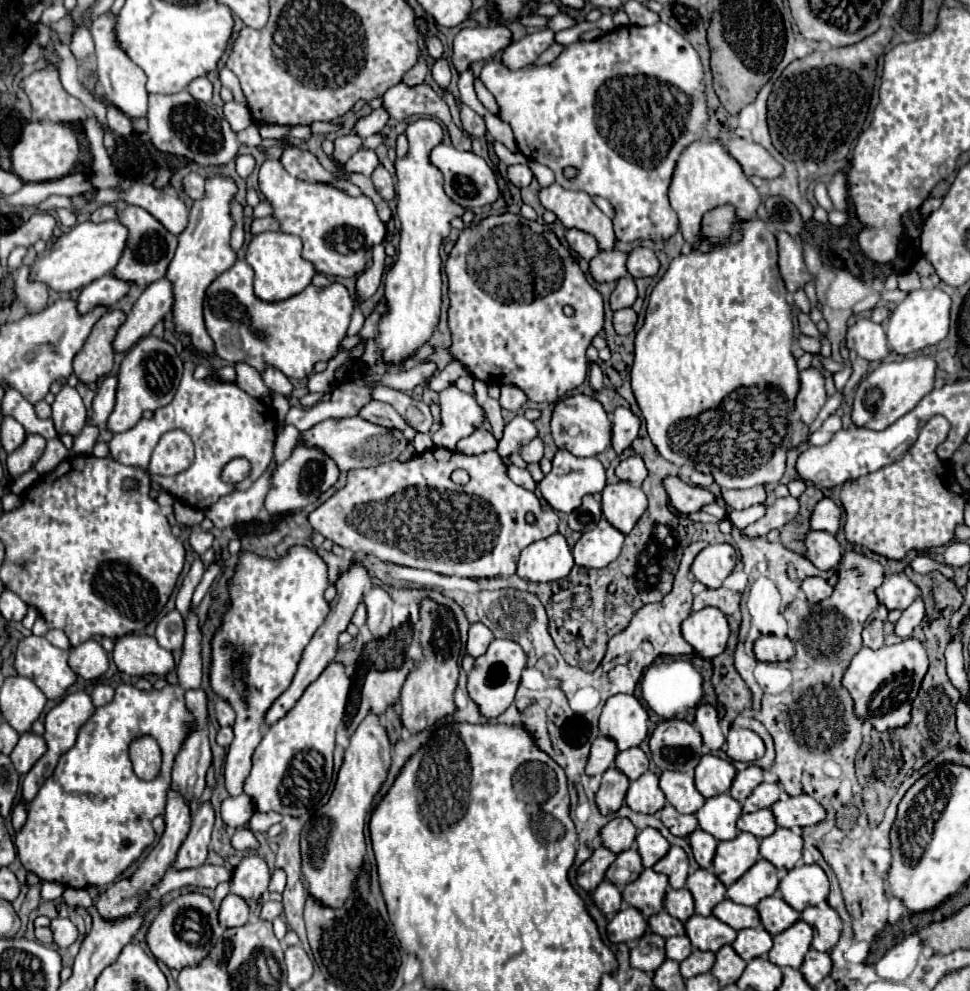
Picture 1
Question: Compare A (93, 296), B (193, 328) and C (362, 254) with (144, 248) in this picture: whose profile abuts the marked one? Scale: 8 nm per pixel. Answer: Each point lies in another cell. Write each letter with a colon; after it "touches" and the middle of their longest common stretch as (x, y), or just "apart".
A: touches (121, 278)
B: touches (172, 257)
C: apart

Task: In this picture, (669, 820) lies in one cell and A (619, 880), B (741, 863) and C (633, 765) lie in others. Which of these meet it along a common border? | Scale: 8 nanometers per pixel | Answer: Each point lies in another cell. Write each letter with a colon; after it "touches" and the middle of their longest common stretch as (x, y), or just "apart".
A: apart
B: apart
C: apart

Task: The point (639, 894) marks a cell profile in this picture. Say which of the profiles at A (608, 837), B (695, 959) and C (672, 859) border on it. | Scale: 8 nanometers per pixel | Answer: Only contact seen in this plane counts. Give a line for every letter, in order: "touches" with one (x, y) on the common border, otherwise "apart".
A: apart
B: apart
C: touches (662, 874)

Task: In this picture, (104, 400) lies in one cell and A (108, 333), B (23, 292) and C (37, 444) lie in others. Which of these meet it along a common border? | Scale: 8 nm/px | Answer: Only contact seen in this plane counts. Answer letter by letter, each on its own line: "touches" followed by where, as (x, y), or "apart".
A: touches (106, 374)
B: apart
C: apart

